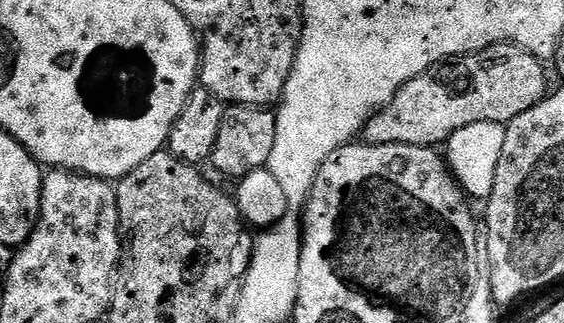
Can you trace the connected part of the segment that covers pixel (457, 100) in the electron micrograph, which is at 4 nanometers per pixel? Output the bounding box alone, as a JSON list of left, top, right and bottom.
[361,43,548,147]

